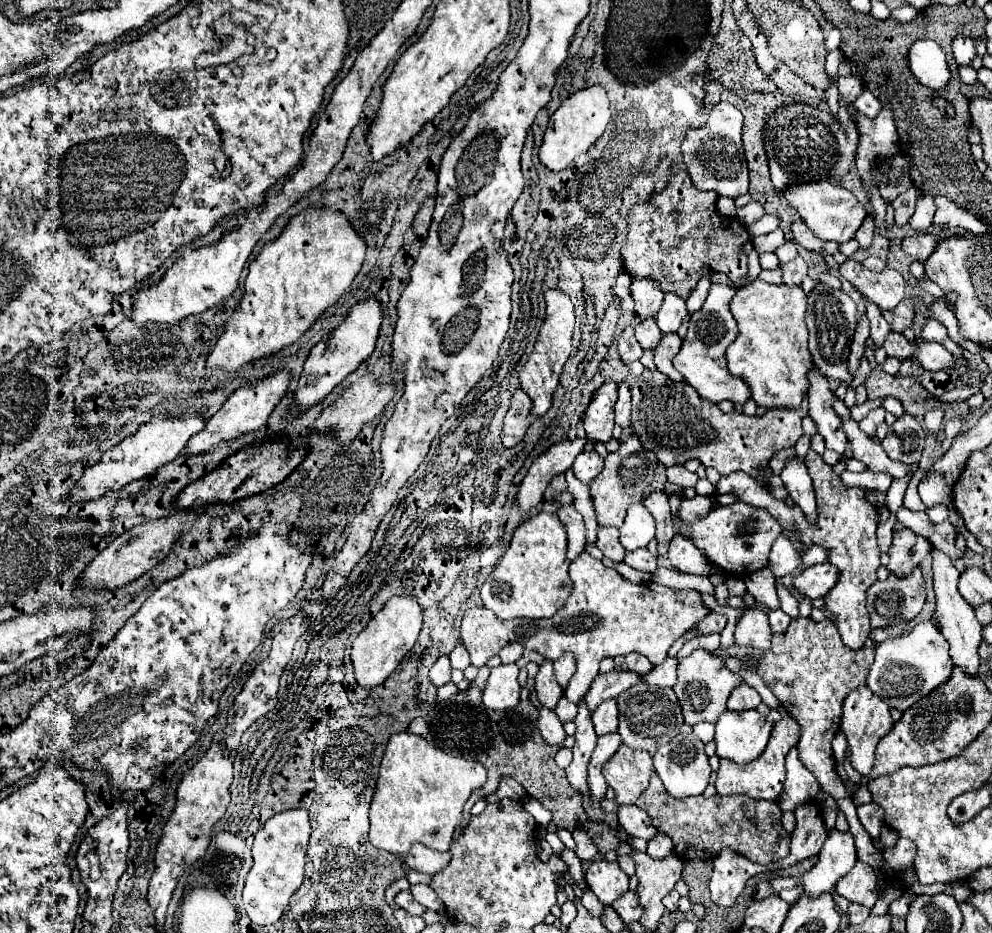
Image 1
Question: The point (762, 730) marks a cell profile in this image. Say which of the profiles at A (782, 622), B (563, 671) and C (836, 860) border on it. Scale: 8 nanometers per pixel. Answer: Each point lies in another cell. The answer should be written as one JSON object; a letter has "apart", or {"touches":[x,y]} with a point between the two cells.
{"A":"apart","B":"apart","C":"apart"}

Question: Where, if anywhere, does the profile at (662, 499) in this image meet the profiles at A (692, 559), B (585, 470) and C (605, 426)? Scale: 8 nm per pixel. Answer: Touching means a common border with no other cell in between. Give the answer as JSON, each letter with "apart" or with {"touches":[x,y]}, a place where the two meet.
{"A":{"touches":[668,545]},"B":"apart","C":"apart"}

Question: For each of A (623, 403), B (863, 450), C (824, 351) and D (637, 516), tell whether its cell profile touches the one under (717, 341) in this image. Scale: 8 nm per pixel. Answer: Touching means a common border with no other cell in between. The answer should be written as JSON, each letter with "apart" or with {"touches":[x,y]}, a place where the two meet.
{"A":"apart","B":"apart","C":"apart","D":"apart"}

